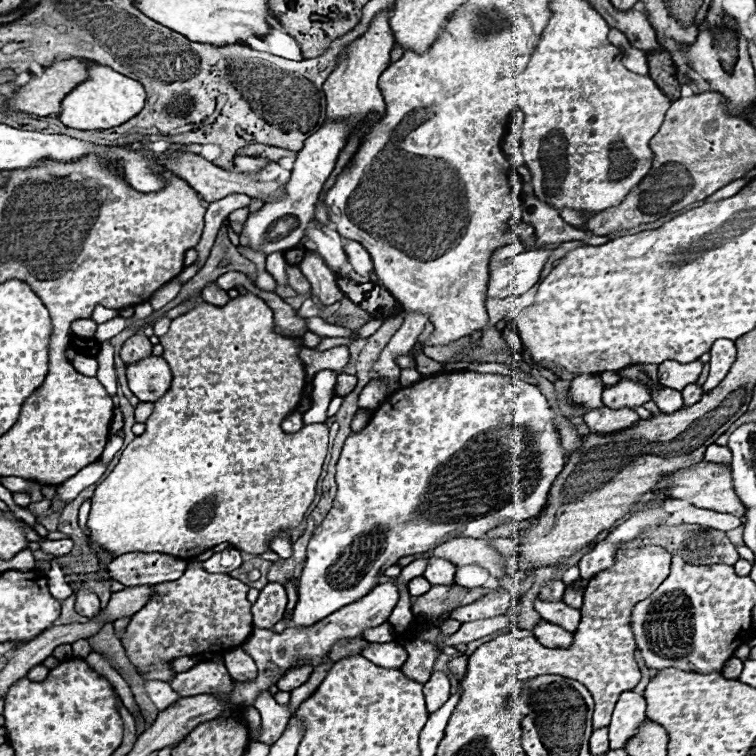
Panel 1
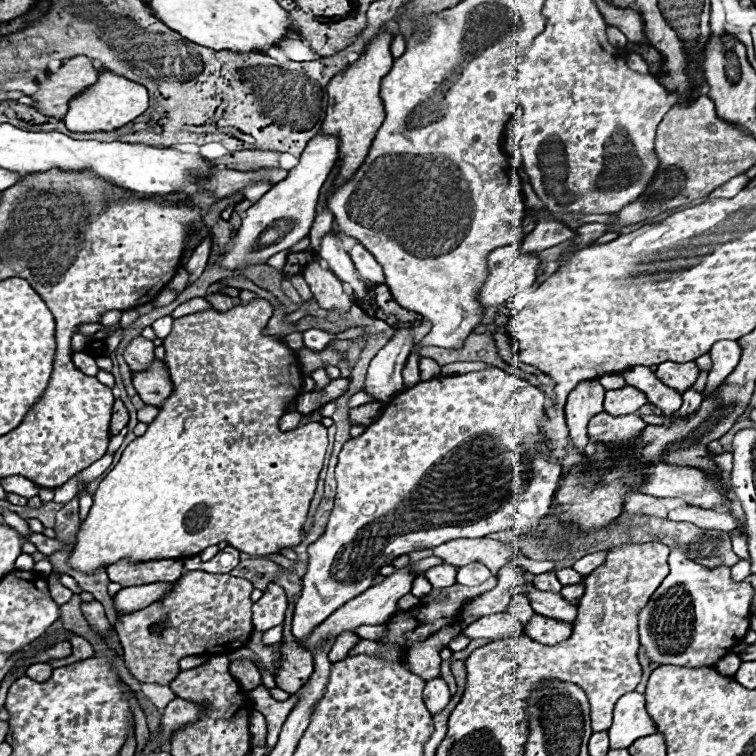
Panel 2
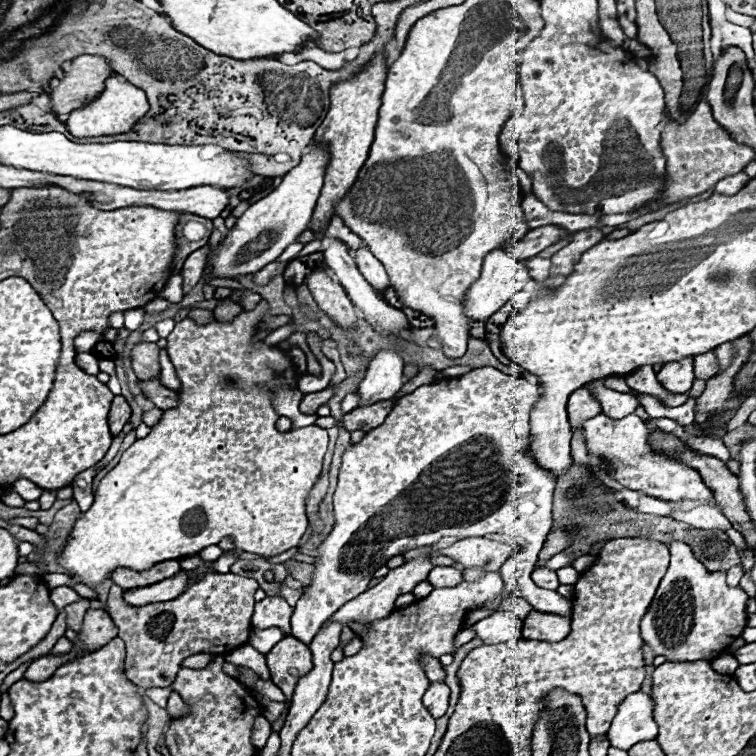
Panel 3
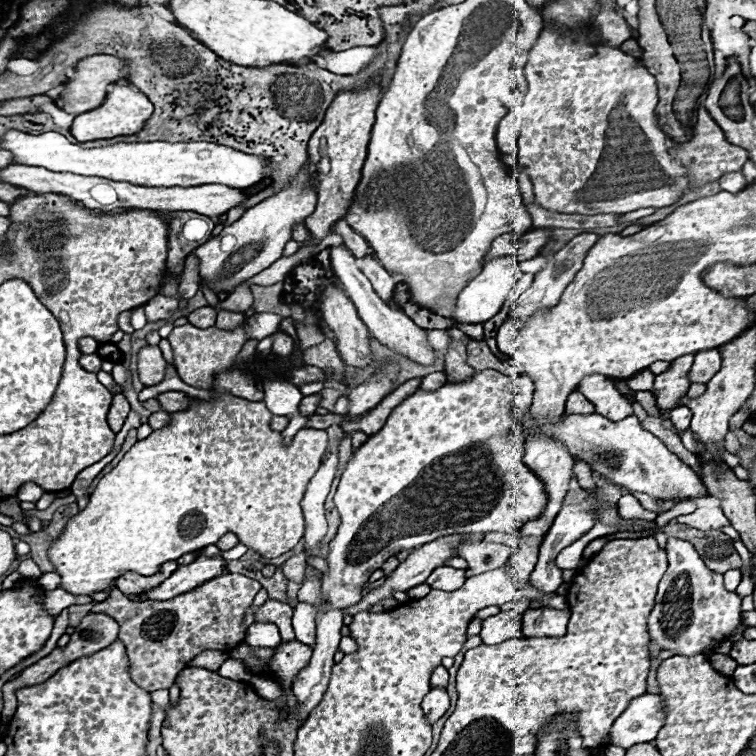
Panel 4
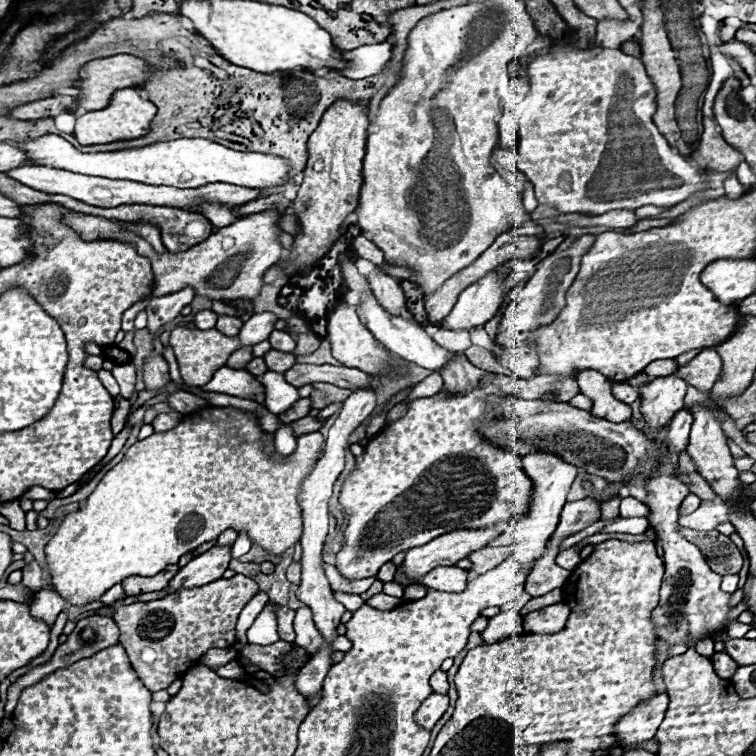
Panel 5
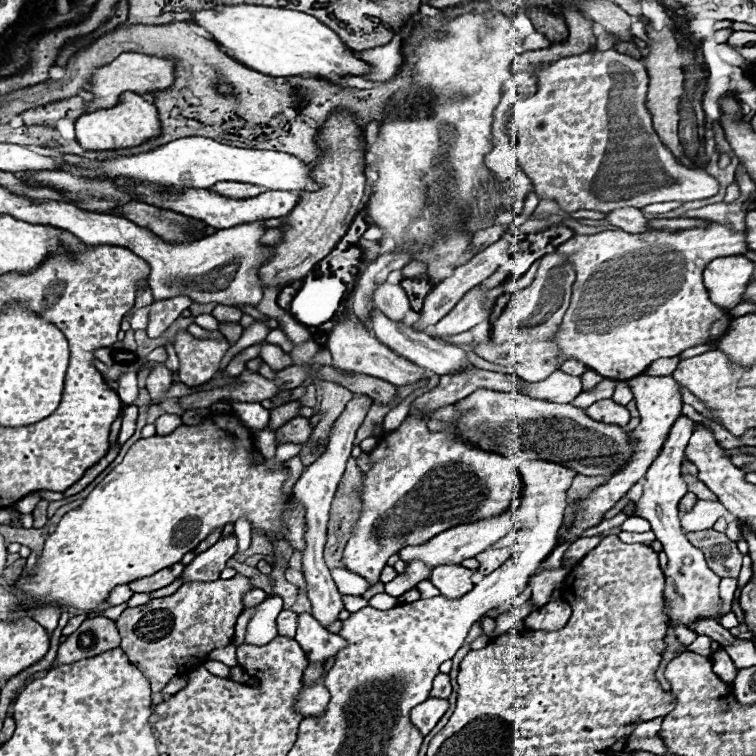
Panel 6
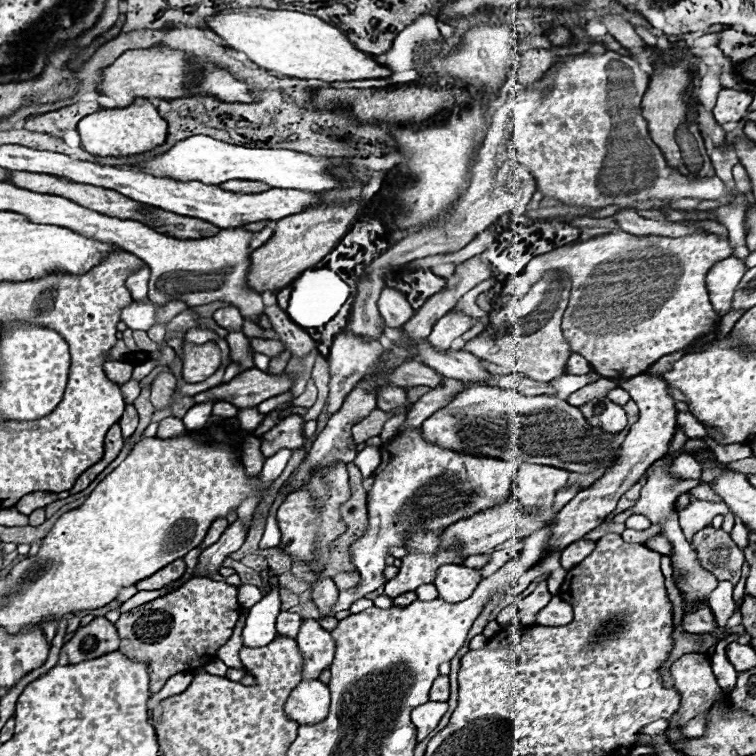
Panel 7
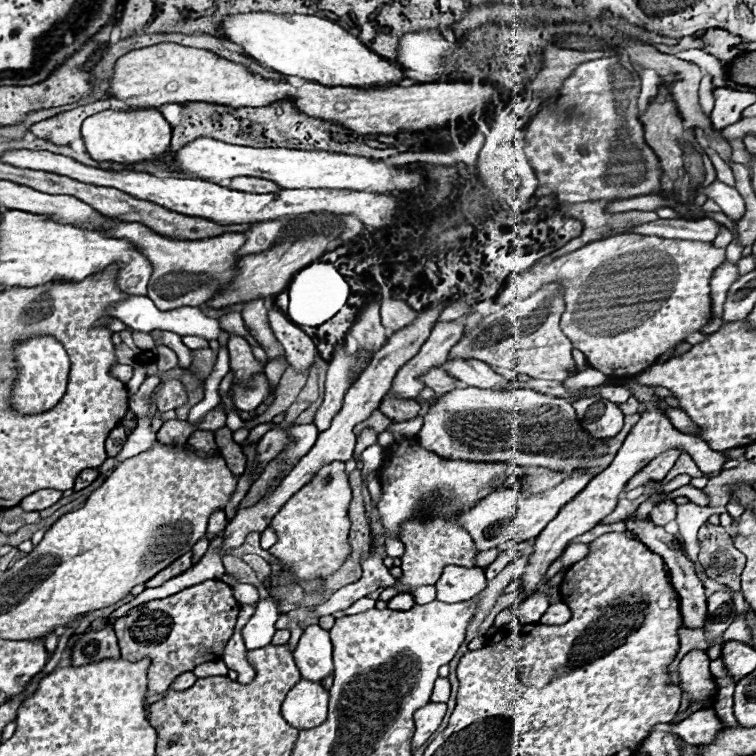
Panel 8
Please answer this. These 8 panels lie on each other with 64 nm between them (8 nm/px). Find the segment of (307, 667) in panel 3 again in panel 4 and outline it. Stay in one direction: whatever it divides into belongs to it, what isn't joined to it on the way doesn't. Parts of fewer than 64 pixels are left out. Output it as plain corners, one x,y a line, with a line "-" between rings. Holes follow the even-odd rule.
296,640
278,644
278,648
274,650
274,654
270,658
272,678
284,690
290,690
294,678
298,676
298,672
308,666
310,656
312,656
312,648
308,648
306,644
296,642

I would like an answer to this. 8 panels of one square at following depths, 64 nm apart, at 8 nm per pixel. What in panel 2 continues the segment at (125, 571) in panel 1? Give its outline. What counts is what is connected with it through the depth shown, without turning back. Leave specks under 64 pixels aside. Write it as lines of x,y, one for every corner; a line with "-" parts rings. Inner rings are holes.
128,558
110,564
106,568
108,576
112,582
126,586
138,586
138,584
150,584
150,582
176,582
182,572
184,564
182,560
170,560
170,558
160,558
160,560
146,560
146,562
130,562

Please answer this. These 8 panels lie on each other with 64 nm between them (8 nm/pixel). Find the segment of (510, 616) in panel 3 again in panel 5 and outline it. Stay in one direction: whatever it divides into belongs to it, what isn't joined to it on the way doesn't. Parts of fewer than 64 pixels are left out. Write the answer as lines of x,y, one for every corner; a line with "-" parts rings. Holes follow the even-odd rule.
508,610
500,612
488,620
488,626
482,632
482,638
484,638
484,644
492,644
496,640
508,638
514,634
524,634
523,618
519,613

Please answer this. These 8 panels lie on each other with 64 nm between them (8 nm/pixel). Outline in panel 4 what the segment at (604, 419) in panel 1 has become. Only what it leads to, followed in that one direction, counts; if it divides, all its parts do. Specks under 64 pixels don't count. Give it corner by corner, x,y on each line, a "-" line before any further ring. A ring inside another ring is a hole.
564,414
564,418
548,430
564,442
572,456
580,456
598,474
608,476
614,484
628,488
630,492
646,492
654,498
674,498
676,502
686,498
708,496
702,480
692,468
678,460
652,432
644,430
636,416
626,416
620,422
612,422
600,414

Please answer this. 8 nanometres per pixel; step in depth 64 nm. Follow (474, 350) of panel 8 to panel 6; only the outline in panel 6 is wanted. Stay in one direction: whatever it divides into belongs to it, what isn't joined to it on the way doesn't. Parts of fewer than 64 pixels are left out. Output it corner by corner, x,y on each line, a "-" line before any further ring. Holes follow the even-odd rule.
548,254
540,260
538,274
534,282
516,292
508,302
502,316
494,322
490,332
490,340
486,344
476,344
474,350
478,356
496,362
500,366
508,366
514,374
518,374
526,382
540,382
556,370
556,352
552,348
552,334
556,334
562,316
570,304
572,284
574,284
574,266
566,262
564,256

